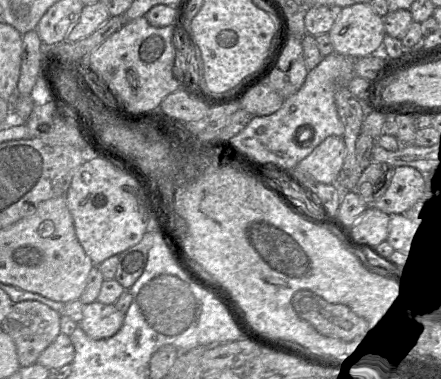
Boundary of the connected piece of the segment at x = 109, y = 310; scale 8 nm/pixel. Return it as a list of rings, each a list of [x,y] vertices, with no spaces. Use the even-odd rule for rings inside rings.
[[[94,301],[84,305],[82,319],[78,325],[92,339],[107,339],[119,331],[124,315],[114,304]]]

